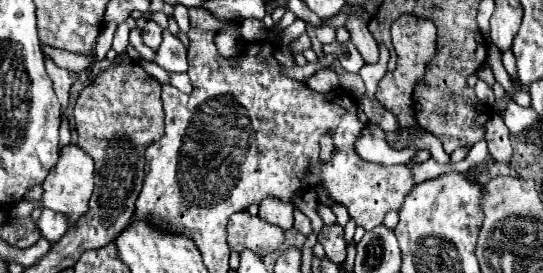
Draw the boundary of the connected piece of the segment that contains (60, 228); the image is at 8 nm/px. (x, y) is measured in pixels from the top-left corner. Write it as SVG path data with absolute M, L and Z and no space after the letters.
M48 208L42 210L40 218L36 220L36 226L38 226L40 234L52 244L56 240L60 240L60 236L64 236L68 230L68 224L64 224L64 216L60 216L58 212L52 212Z

